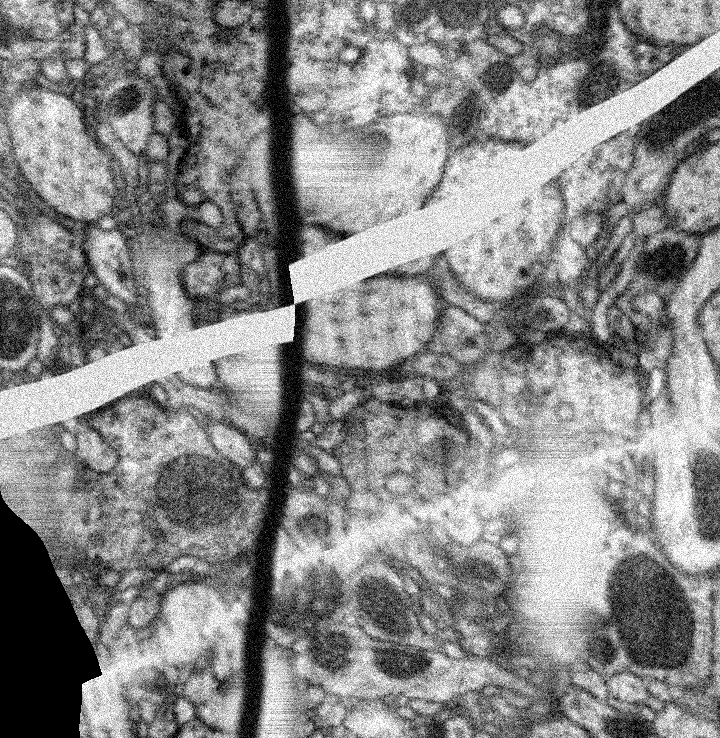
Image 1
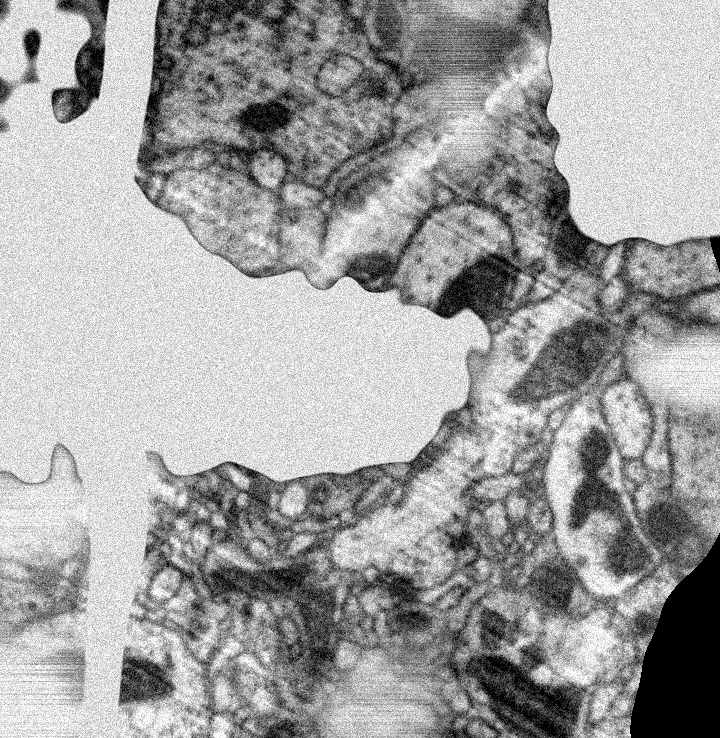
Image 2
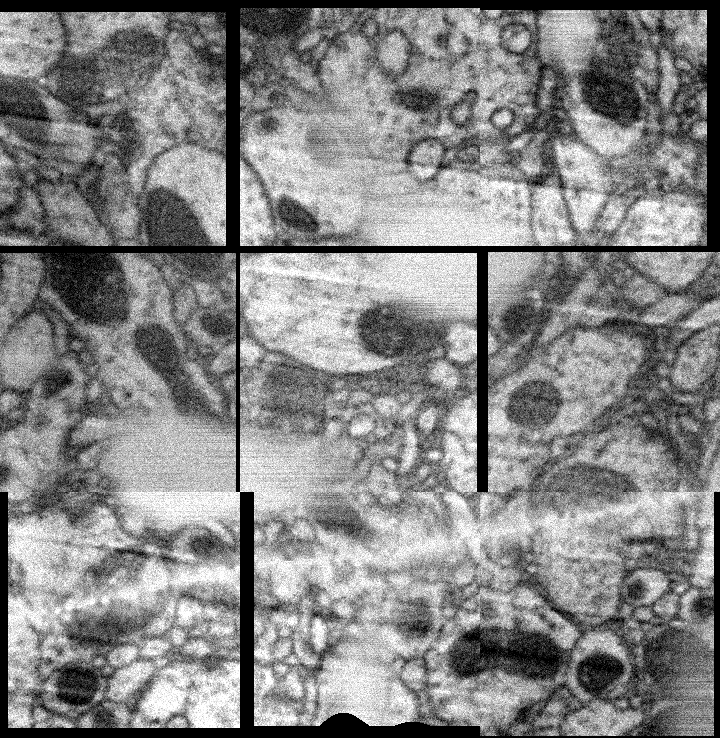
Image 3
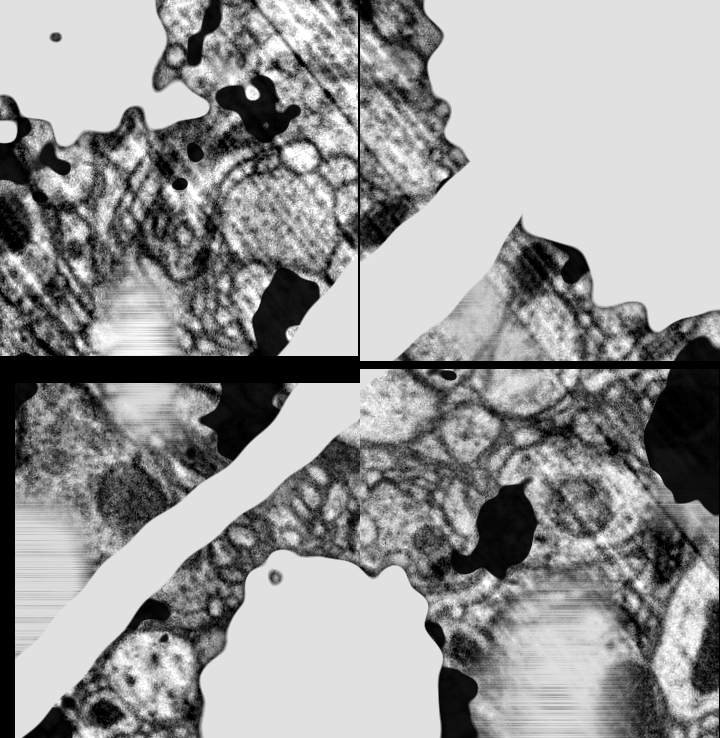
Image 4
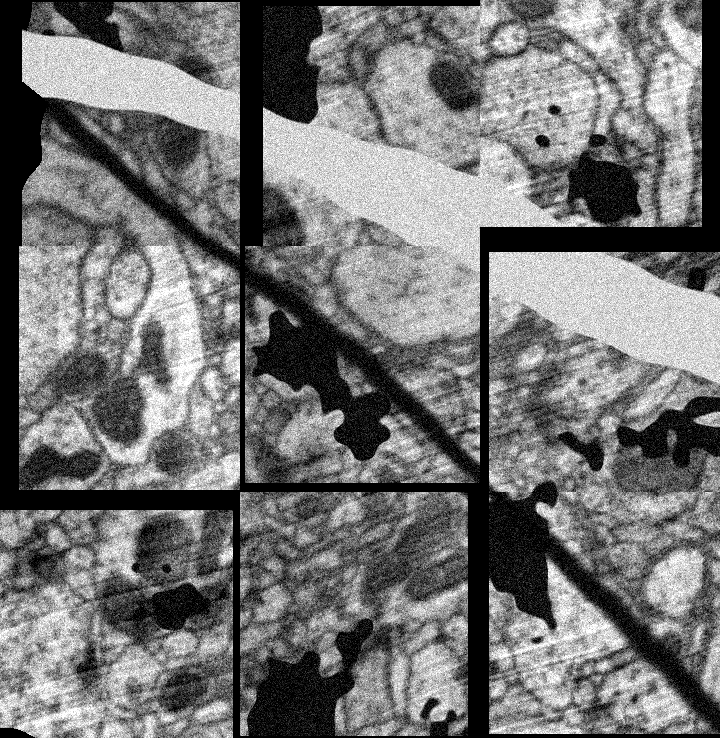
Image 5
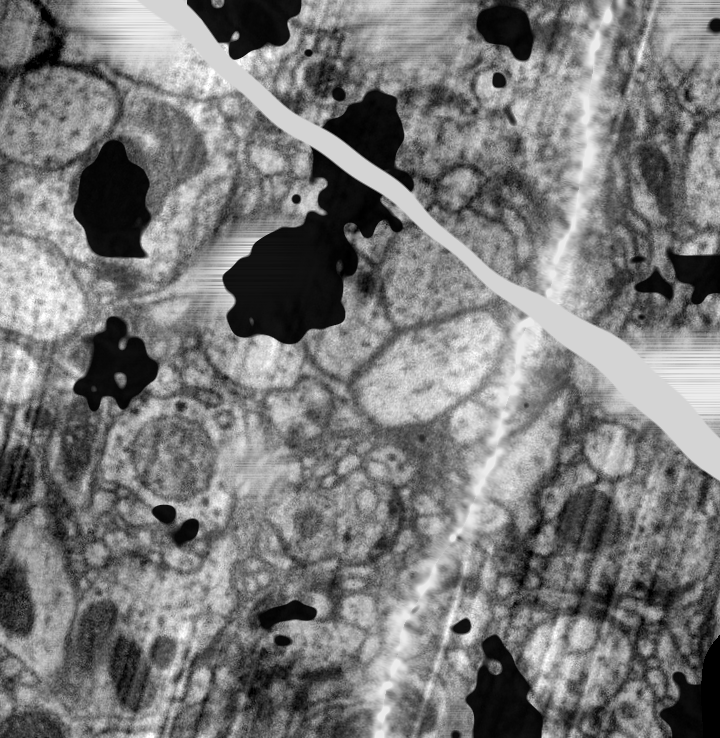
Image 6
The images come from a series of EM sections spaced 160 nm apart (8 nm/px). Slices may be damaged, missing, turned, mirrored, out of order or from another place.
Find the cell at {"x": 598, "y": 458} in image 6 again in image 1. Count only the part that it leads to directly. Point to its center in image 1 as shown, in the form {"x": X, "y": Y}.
{"x": 171, "y": 306}

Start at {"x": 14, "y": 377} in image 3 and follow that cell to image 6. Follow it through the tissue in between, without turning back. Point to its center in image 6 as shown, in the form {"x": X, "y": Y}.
{"x": 11, "y": 372}

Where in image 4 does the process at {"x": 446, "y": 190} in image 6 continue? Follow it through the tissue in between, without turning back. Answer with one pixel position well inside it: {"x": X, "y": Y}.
{"x": 299, "y": 156}

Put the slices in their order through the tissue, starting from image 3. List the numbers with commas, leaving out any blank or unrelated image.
3, 2, 5, 1, 4, 6

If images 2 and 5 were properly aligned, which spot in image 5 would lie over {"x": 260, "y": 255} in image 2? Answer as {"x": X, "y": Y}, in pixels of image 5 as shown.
{"x": 493, "y": 126}

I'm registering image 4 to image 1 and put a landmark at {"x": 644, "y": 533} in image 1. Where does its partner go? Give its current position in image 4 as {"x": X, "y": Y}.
{"x": 643, "y": 652}

